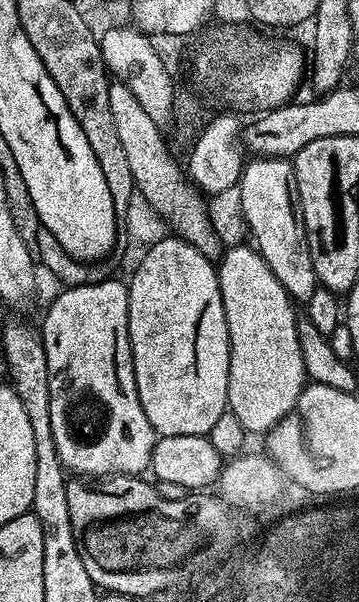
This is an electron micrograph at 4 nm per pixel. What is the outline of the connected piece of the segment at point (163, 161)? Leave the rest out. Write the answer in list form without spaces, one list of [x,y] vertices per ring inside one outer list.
[[[114,80],[109,83],[108,91],[114,128],[117,129],[122,148],[125,149],[126,160],[129,161],[137,191],[152,204],[165,221],[169,222],[171,229],[179,237],[194,244],[194,248],[198,248],[202,256],[213,260],[219,259],[222,243],[215,234],[205,197],[192,185],[181,165],[179,168],[176,164],[164,142],[161,127],[147,115],[142,104],[134,97],[134,92],[126,85]]]

